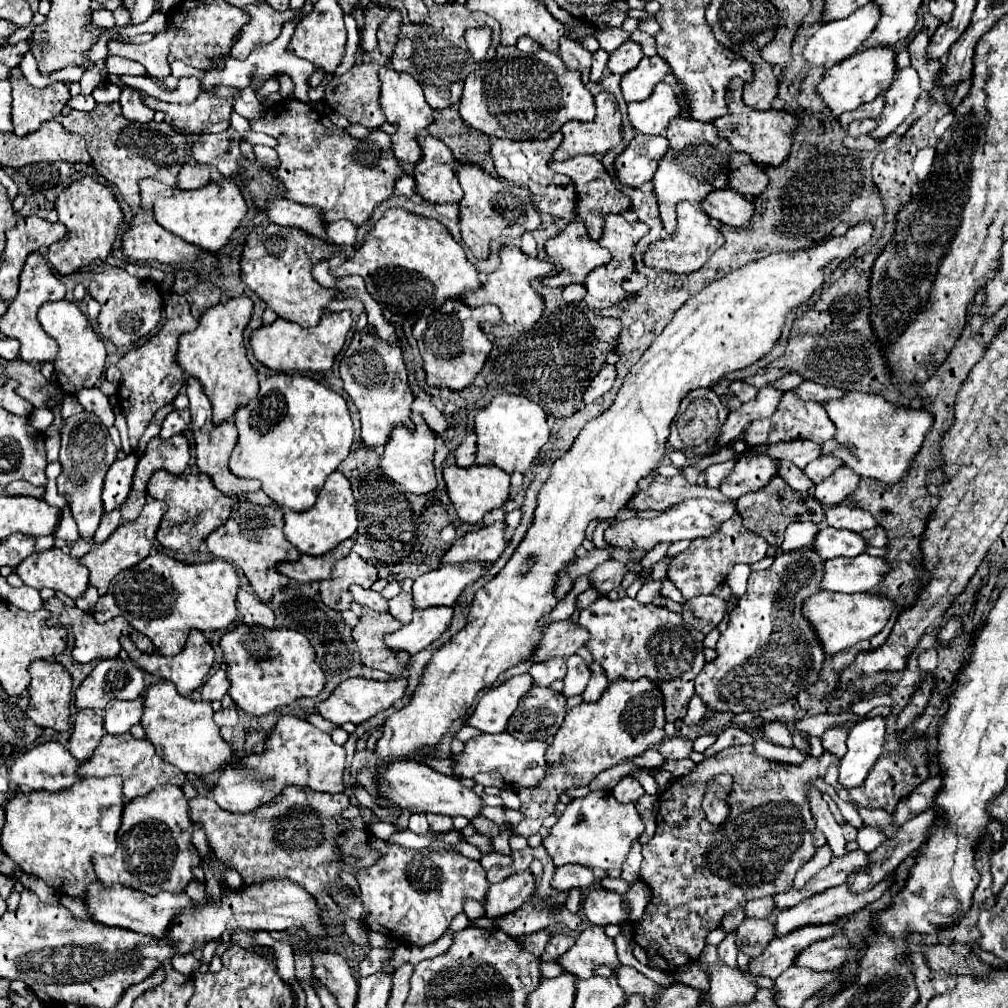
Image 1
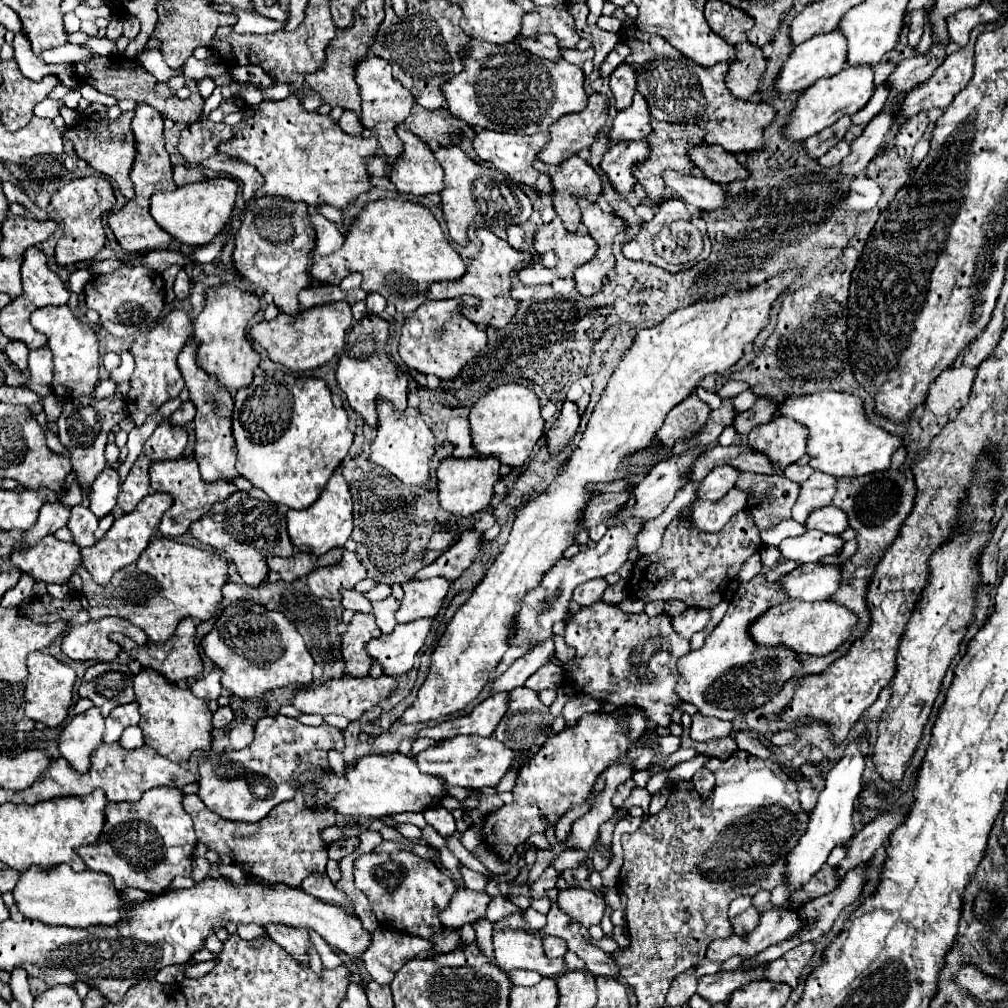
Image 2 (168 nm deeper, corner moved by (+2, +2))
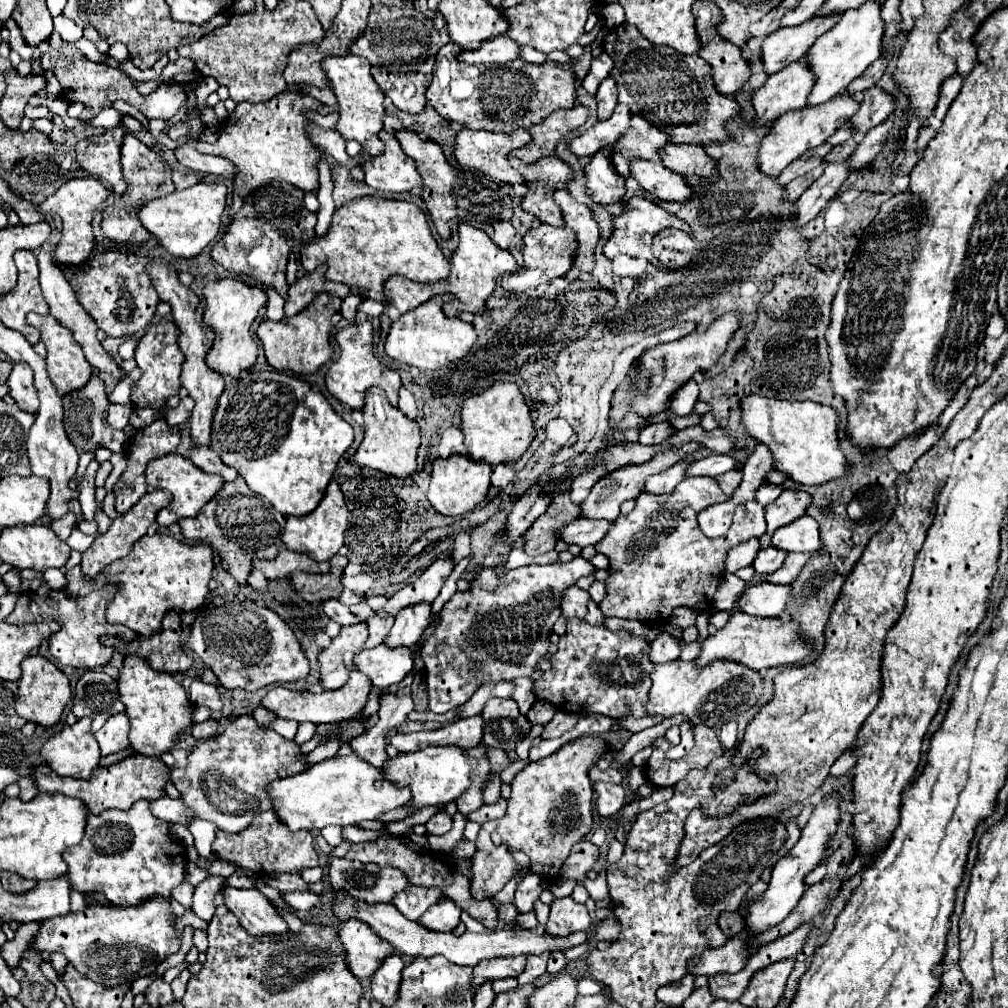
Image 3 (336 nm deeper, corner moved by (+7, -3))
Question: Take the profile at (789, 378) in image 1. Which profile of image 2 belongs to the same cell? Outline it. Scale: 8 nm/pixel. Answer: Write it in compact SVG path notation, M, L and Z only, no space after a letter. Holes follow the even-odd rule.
M750 388L750 390L746 390L746 392L742 392L742 394L738 394L736 396L736 404L734 404L734 408L736 408L736 414L738 412L744 412L744 410L748 410L748 408L752 408L752 404L758 400L758 394Z

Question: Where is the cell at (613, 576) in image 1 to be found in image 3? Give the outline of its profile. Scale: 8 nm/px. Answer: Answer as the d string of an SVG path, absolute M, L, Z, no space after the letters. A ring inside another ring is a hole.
M577 585L565 589L563 597L561 597L561 615L565 619L583 619L587 613L587 601L589 601L589 593L579 589Z

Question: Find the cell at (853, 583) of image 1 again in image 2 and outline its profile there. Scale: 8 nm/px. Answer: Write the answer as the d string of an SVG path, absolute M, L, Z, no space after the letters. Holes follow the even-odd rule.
M822 562L802 564L796 570L792 570L790 576L784 576L782 582L790 598L800 598L808 602L826 600L840 588L842 566Z

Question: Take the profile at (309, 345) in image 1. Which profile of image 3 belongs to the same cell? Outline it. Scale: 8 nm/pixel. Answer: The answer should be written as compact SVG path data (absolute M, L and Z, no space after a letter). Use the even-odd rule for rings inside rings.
M319 293L311 305L307 305L301 313L293 317L283 317L281 321L265 319L257 327L257 337L263 343L267 363L277 371L287 371L295 375L315 373L323 363L327 363L333 355L333 347L329 343L329 333L335 323L341 321L341 299L329 293Z

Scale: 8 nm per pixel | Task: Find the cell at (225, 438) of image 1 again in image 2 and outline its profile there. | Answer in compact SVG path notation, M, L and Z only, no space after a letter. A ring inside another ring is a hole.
M190 338L184 350L178 356L178 368L186 380L186 388L190 390L190 400L196 404L196 418L194 418L194 432L196 432L196 444L194 444L194 460L200 464L200 474L204 482L218 482L238 476L234 470L236 454L234 454L234 438L232 438L232 408L234 398L230 392L224 392L218 388L216 378L206 374L202 368L196 366L196 340Z

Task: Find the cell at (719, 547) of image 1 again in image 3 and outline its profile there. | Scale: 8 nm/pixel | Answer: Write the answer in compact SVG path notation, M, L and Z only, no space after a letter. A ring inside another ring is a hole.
M703 476L683 480L670 495L641 493L635 509L629 515L619 515L605 539L595 545L597 553L609 557L609 579L605 581L607 597L599 603L603 615L663 625L677 607L709 611L713 593L723 577L727 551L751 537L759 539L767 529L763 507L757 501L749 501L737 507L727 535L719 539L703 537L697 524L699 511L707 505L725 502L727 498L714 478ZM661 510L669 513L661 513Z

